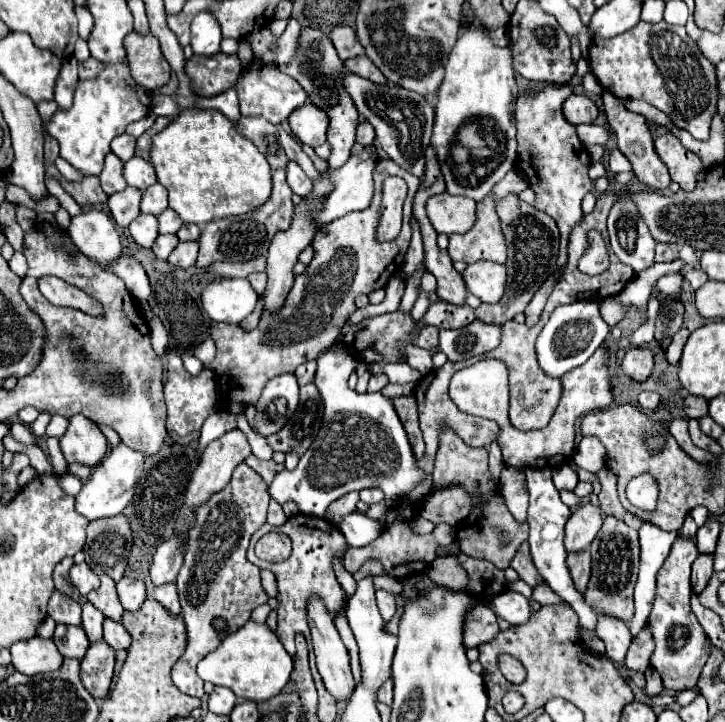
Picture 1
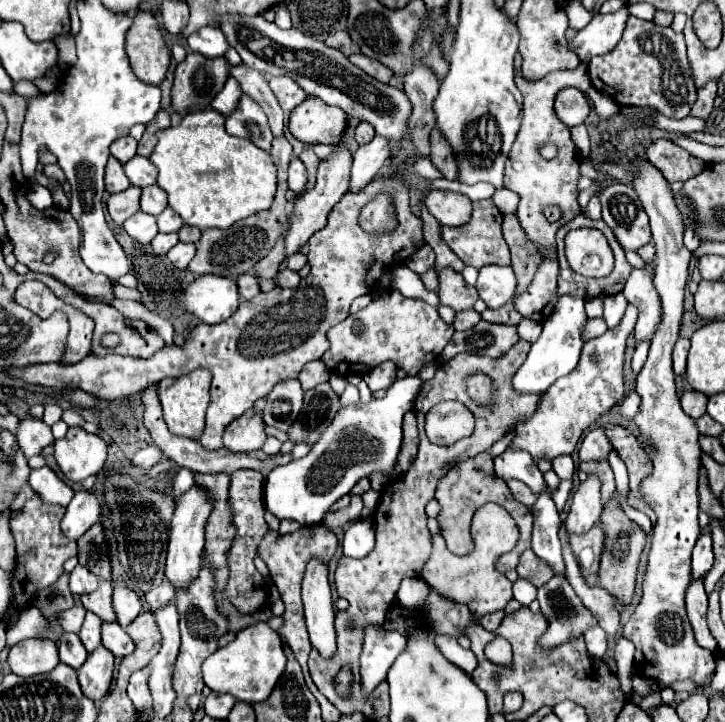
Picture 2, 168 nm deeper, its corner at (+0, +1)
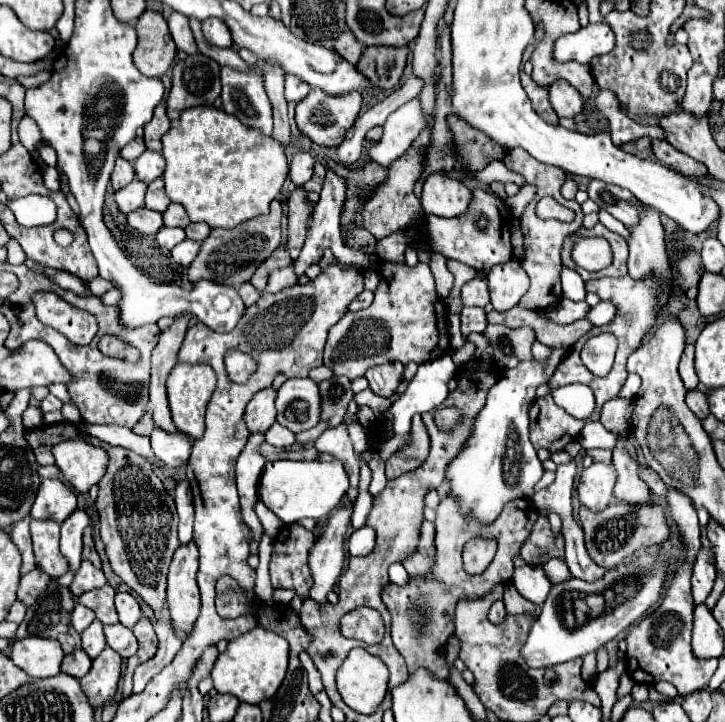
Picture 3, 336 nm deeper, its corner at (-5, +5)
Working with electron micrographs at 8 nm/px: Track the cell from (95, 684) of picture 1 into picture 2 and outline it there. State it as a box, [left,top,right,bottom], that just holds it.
[78,646,114,702]

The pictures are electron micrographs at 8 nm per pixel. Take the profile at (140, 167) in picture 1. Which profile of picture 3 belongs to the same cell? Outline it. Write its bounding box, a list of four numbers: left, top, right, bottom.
[133,150,165,184]

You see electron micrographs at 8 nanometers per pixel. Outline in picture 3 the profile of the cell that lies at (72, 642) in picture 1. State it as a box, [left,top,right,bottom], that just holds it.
[61,648,91,678]

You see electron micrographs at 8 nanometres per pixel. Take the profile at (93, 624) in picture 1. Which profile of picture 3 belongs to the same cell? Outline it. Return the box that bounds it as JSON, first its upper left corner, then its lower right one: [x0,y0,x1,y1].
[81,620,107,658]

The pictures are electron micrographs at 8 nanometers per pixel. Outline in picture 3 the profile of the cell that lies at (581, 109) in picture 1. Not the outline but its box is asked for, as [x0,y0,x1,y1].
[549,80,583,118]

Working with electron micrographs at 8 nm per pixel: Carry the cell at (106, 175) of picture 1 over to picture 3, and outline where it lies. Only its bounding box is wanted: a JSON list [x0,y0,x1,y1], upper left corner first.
[111,156,135,190]

